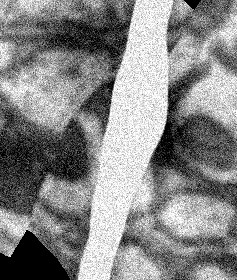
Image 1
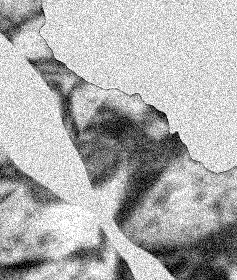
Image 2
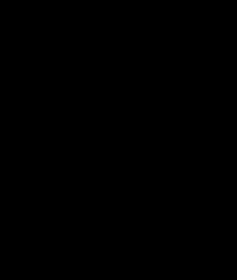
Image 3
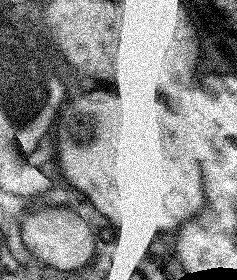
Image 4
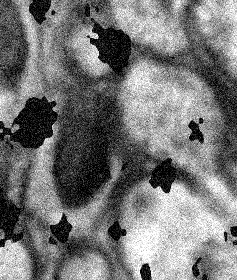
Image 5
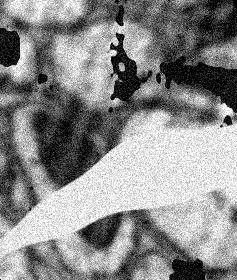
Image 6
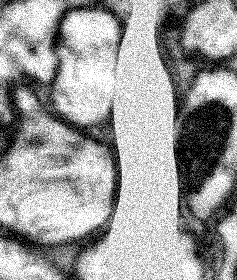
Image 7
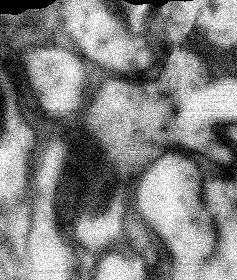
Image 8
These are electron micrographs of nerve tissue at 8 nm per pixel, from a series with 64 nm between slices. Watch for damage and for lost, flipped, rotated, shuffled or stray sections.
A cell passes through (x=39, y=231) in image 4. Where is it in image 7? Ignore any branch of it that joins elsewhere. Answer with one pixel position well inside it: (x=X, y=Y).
(x=215, y=31)

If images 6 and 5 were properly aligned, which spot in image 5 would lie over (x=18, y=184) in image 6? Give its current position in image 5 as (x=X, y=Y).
(x=23, y=161)

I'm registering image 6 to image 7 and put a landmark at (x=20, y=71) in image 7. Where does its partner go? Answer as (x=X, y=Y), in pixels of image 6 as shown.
(x=215, y=115)

